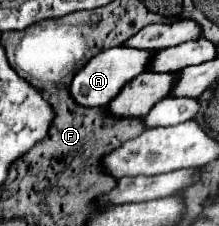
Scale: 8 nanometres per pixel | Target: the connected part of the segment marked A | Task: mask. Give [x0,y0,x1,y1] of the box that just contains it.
[69,47,153,107]

